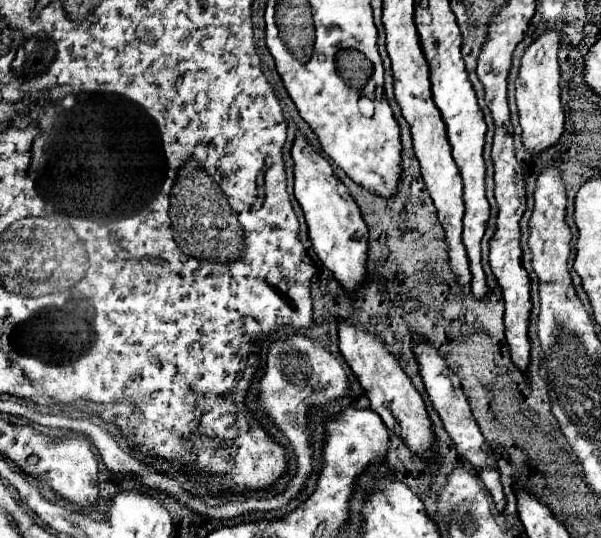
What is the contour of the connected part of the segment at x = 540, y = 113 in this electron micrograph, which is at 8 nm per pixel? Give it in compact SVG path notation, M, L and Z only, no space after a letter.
M544 32L536 42L530 44L522 58L520 74L516 80L516 104L520 110L522 144L526 152L540 154L546 148L558 144L564 132L564 110L560 104L560 64L558 64L558 34Z

